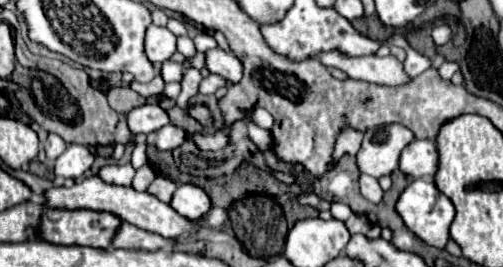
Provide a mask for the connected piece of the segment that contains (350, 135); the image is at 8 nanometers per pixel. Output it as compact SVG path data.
M345 129L345 131L341 131L341 135L339 135L339 139L337 139L337 145L335 145L335 161L337 161L339 157L343 157L345 153L355 155L355 153L359 151L361 139L363 139L363 133L361 133L361 131L355 131L355 129Z

